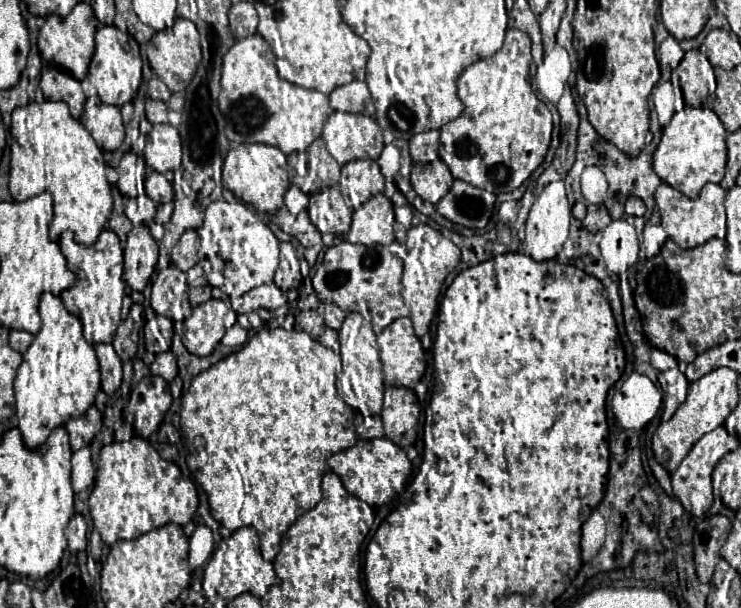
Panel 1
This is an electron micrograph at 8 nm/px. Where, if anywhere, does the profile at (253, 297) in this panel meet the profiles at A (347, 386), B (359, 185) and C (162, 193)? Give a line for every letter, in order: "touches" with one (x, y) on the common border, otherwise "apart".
A: apart
B: apart
C: apart

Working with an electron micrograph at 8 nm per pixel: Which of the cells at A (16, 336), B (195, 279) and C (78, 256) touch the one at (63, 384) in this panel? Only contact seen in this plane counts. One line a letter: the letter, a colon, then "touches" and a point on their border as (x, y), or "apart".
A: touches (29, 345)
B: apart
C: touches (78, 319)

